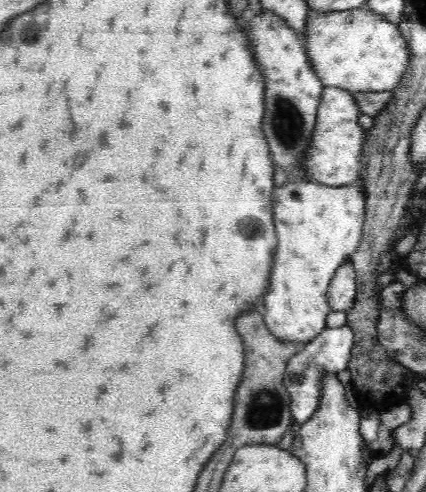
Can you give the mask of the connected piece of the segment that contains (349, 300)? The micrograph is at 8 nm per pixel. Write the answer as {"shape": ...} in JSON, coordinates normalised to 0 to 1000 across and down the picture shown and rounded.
{"shape":[[[812,528],[784,557],[770,581],[772,624],[789,634],[812,634],[831,622],[838,602],[838,565],[824,528]]]}

